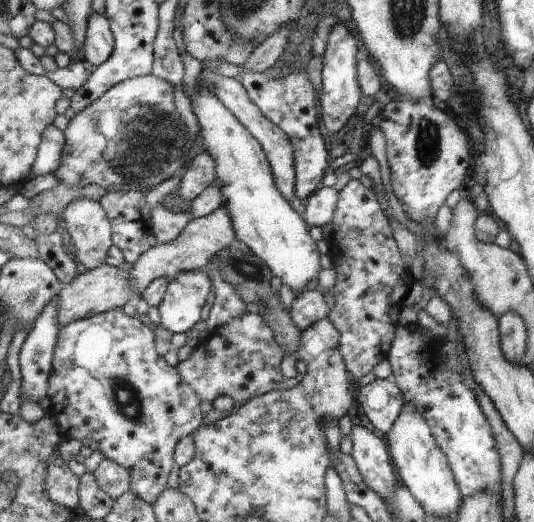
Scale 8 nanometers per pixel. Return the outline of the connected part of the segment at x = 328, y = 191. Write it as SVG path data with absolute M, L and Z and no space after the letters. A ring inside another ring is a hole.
M323 187L305 202L305 217L312 227L333 224L340 204L340 193L334 187Z

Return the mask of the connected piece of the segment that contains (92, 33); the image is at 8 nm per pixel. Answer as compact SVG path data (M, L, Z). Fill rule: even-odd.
M94 12L89 22L85 52L94 66L106 64L115 53L117 40L107 13Z

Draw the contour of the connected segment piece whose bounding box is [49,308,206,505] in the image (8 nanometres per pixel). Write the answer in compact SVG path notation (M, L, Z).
M118 308L93 316L92 318L85 318L84 320L77 320L72 322L70 326L64 326L61 330L60 340L56 346L56 354L54 354L54 374L50 378L50 394L53 401L51 411L59 420L64 423L63 434L67 439L86 440L88 438L96 440L100 444L99 450L108 458L118 462L124 468L130 470L132 474L132 488L134 492L149 502L155 505L159 498L163 496L164 491L167 489L170 474L174 472L176 466L176 450L180 446L180 442L191 434L195 434L204 422L204 412L202 412L202 398L200 394L190 386L190 382L181 374L179 367L172 366L166 358L160 354L157 346L157 334L152 330L149 325L144 324L140 320L140 316L132 317L126 314L124 308Z

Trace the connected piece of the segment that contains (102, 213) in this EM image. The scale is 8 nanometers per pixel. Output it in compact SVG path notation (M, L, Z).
M80 198L66 208L63 218L67 223L67 235L75 243L76 260L82 262L89 270L100 268L106 263L109 252L115 245L114 227L102 203L90 198Z

